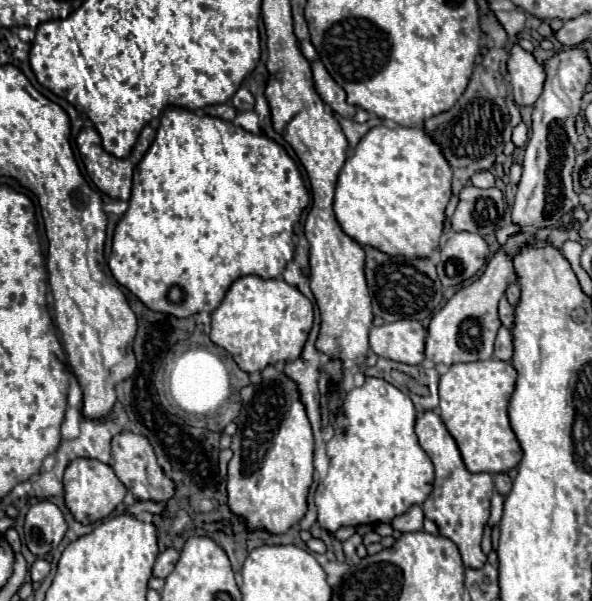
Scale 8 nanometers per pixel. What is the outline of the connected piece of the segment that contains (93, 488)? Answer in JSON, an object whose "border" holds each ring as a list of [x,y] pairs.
{"border":[[[74,459],[66,471],[64,471],[64,499],[68,509],[72,511],[74,519],[88,525],[94,521],[104,519],[106,515],[110,515],[122,501],[126,495],[126,487],[122,485],[122,481],[116,477],[114,469],[98,459]]]}

